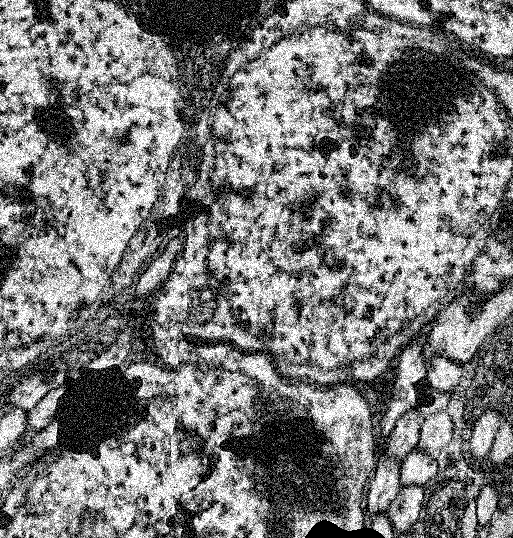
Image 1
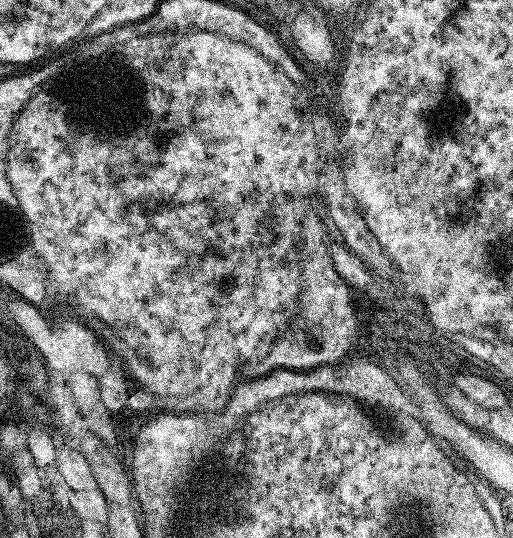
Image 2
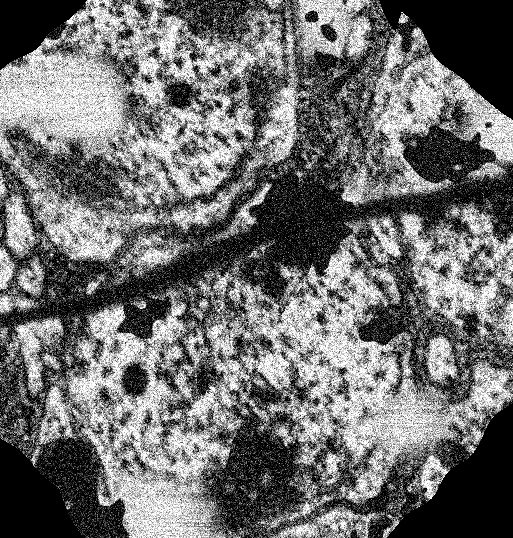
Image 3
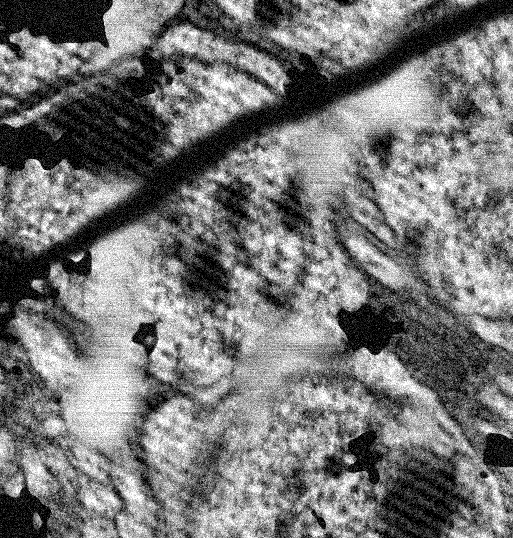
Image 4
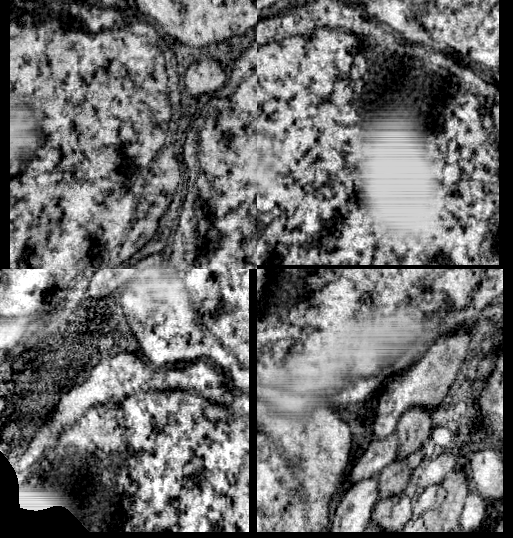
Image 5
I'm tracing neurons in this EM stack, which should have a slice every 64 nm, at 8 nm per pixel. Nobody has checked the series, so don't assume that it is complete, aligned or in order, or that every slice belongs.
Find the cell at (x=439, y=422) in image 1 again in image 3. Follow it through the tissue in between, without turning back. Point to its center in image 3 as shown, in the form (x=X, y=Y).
(x=0, y=271)

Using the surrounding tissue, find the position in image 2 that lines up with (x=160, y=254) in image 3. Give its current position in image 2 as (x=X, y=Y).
(x=215, y=391)

